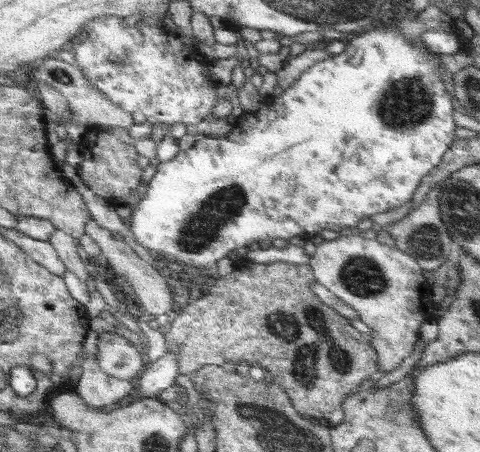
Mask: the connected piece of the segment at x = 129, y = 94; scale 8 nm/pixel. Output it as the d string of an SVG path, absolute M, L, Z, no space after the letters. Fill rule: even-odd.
M118 16L98 19L84 29L68 49L77 58L76 66L118 106L130 114L141 112L152 124L168 126L176 122L198 124L212 116L220 102L216 88L224 81L210 76L208 66L214 60L198 50L198 45L186 47L175 32L162 26L128 26Z

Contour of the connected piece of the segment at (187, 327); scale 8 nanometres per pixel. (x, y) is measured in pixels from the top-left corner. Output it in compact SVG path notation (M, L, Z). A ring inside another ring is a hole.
M245 259L234 263L231 275L216 276L206 293L196 301L189 302L183 312L176 312L166 329L169 352L173 351L174 346L180 346L183 353L180 356L180 374L192 376L206 366L224 366L232 361L236 365L242 362L248 365L258 363L272 375L276 385L290 394L294 408L304 418L331 429L338 427L345 418L340 408L342 398L352 388L366 386L370 376L378 370L378 356L372 342L366 342L368 336L362 336L362 332L356 330L347 318L322 302L309 289L310 285L316 283L315 277L309 264L258 264ZM318 332L322 332L322 342L316 342Z

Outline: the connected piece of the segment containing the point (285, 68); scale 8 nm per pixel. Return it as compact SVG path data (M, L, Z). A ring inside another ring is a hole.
M306 49L295 57L289 57L282 65L282 68L275 72L277 84L279 84L283 90L288 89L289 86L292 86L294 82L301 77L301 74L304 73L306 69L331 56L326 49Z

